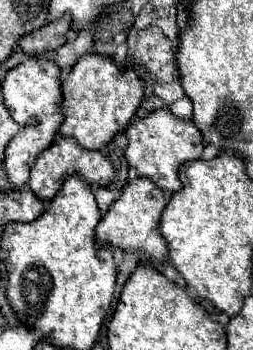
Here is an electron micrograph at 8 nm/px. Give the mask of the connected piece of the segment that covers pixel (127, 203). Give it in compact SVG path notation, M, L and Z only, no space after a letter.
M135 178L123 188L119 200L113 202L113 206L97 224L97 230L95 230L97 246L119 248L123 252L139 252L143 260L151 264L163 264L167 256L167 244L159 234L159 218L165 206L167 206L167 200L163 190L159 190L147 178Z

